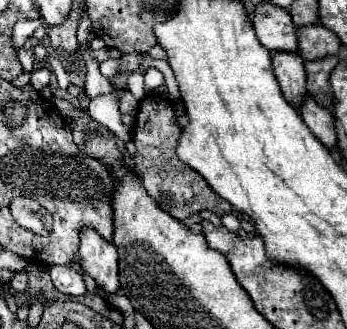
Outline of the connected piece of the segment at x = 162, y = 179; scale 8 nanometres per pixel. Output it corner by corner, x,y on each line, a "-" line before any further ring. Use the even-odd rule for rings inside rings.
147,94
141,100
133,126
133,142
137,146
137,154
133,156
133,162
141,174
145,190
159,202
159,206
165,212
169,212
177,220
185,220
193,214
199,214
201,210
211,210
219,216
229,214
231,204
219,198
197,170
189,168
185,162
179,160
175,152
179,138
181,138
181,126
177,126
177,116
171,102
163,96

